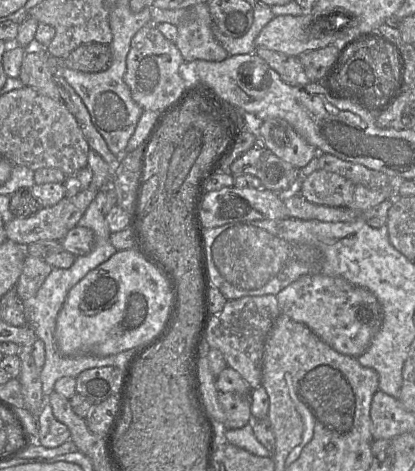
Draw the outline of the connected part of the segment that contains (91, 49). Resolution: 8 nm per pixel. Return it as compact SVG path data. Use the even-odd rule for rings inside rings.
M88 43L80 45L60 61L62 66L75 71L98 73L110 67L112 53L109 45Z

